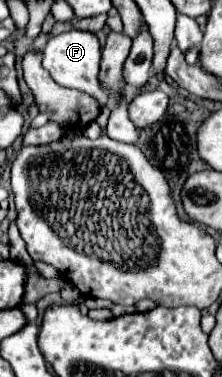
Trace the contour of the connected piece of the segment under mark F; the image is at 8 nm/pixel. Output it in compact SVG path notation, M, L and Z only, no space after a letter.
M70 30L60 36L52 36L44 48L44 68L50 72L56 84L70 86L74 90L82 90L92 94L100 106L106 106L108 92L98 84L98 70L100 70L100 42L94 34Z

